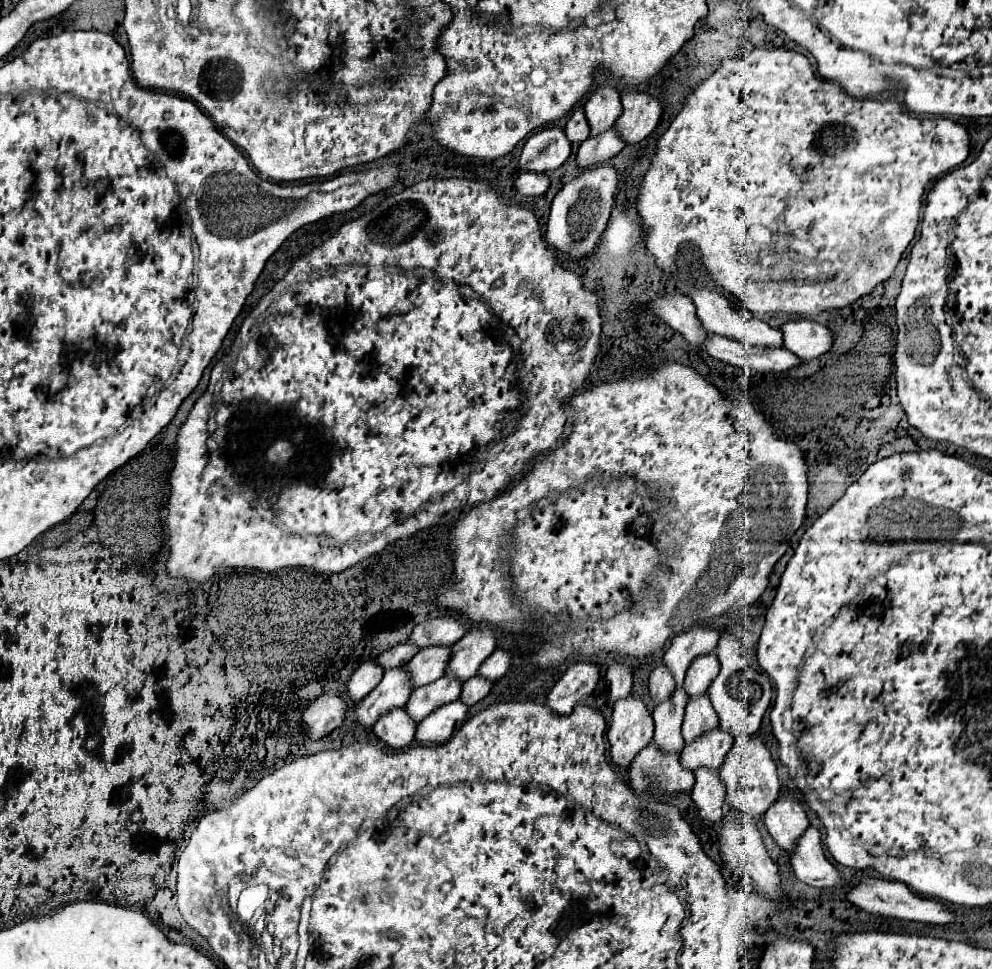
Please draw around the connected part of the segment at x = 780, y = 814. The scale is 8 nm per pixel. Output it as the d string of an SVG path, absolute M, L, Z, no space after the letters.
M785 796L771 806L771 812L767 812L765 816L765 826L775 846L779 846L787 854L793 854L799 838L809 826L809 820L801 808L801 802L791 796Z

